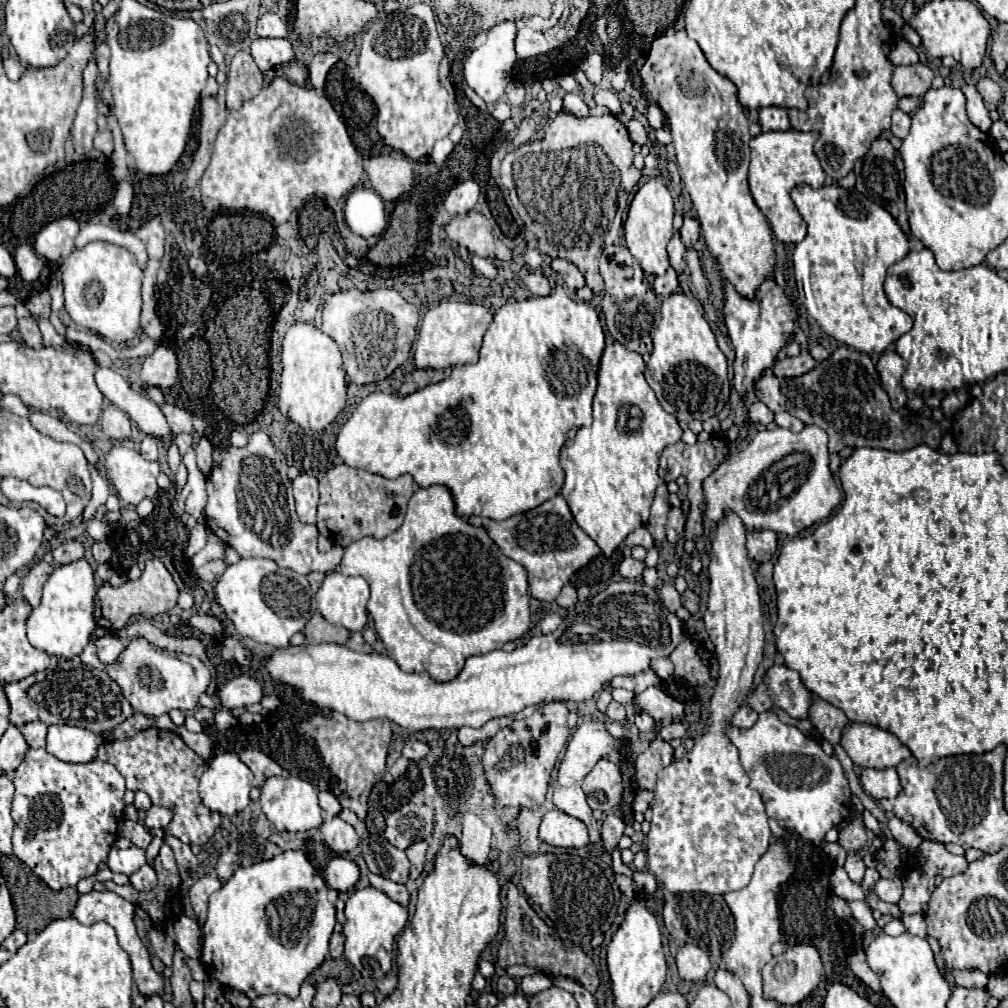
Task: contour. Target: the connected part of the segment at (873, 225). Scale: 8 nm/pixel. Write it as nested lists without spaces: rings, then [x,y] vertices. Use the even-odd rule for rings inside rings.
[[[803,184],[791,192],[791,198],[807,222],[807,236],[803,242],[796,244],[792,256],[795,278],[801,278],[801,296],[807,312],[817,320],[821,330],[835,340],[865,354],[881,354],[913,326],[911,316],[891,306],[883,292],[887,268],[907,256],[909,238],[885,208],[855,190],[845,190],[835,184],[815,190],[809,184]]]

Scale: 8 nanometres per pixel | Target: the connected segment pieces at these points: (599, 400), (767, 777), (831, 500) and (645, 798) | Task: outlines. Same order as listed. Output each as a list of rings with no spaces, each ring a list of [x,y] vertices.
[[[611,342],[611,344],[607,344],[607,346],[605,346],[605,352],[603,352],[603,358],[601,358],[597,394],[595,394],[595,400],[593,400],[593,424],[591,424],[591,428],[581,428],[581,430],[577,430],[575,438],[568,440],[560,451],[560,464],[565,475],[565,484],[563,484],[563,488],[561,488],[561,496],[567,500],[571,512],[573,512],[573,516],[575,516],[575,522],[577,522],[577,524],[579,524],[579,526],[581,526],[581,528],[583,528],[583,530],[585,530],[585,532],[597,542],[597,546],[603,550],[605,556],[611,556],[611,552],[623,542],[623,538],[625,538],[629,532],[633,532],[633,530],[637,530],[637,528],[641,528],[641,526],[647,524],[651,500],[653,500],[653,496],[655,496],[657,486],[663,482],[663,480],[657,476],[661,450],[663,450],[667,444],[675,444],[675,442],[679,442],[679,440],[681,440],[681,434],[683,434],[683,430],[681,430],[679,422],[675,420],[675,416],[671,416],[669,412],[665,412],[663,406],[659,404],[659,400],[657,400],[653,388],[647,384],[647,380],[645,380],[645,376],[643,376],[643,370],[645,370],[645,362],[643,362],[641,354],[623,348],[623,344],[619,344],[619,342]]]
[[[775,710],[761,712],[757,722],[747,730],[731,724],[727,736],[739,750],[749,786],[761,794],[767,816],[777,820],[781,828],[793,830],[813,844],[821,844],[825,832],[849,816],[851,790],[837,756],[827,756],[817,740],[781,722]]]
[[[805,426],[799,434],[785,428],[757,432],[745,450],[731,454],[703,480],[703,492],[705,518],[713,524],[719,524],[729,508],[741,518],[747,532],[773,530],[783,536],[797,536],[803,528],[829,518],[841,502],[829,470],[827,432],[815,426]]]
[[[639,789],[632,803],[632,808],[634,812],[645,813],[647,808],[651,808],[651,804],[653,804],[653,792]]]

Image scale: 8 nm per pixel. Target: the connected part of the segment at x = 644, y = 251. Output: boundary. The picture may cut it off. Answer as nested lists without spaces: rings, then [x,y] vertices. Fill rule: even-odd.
[[[649,180],[645,182],[639,192],[635,194],[627,222],[625,222],[625,240],[631,254],[639,260],[641,268],[649,276],[661,276],[669,268],[669,256],[667,256],[667,244],[673,236],[673,198],[663,182]]]

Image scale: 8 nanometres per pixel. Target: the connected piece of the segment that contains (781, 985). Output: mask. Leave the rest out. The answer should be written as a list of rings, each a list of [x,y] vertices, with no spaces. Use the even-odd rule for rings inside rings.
[[[797,944],[783,958],[787,960],[787,968],[765,966],[763,970],[765,998],[775,998],[781,1004],[799,1004],[821,980],[823,962],[819,950],[811,944]]]

